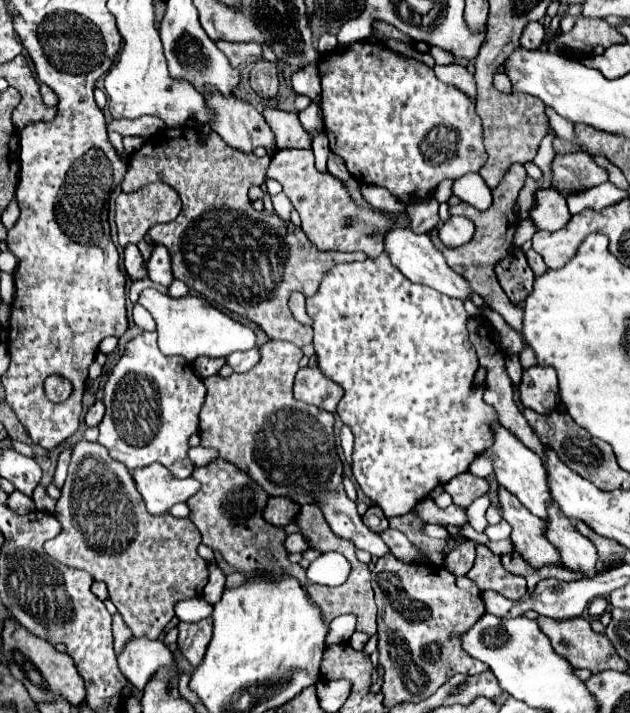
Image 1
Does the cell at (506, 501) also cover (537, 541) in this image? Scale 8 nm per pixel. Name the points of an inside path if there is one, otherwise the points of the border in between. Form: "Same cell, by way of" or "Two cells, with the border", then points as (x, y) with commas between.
Same cell, by way of (517, 524)

